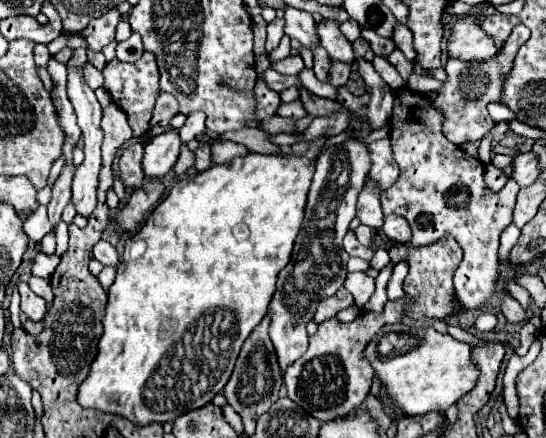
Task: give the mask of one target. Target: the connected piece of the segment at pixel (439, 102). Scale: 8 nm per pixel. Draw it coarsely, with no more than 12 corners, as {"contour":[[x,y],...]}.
{"contour":[[515,26],[485,62],[447,60],[437,92],[449,142],[481,140],[495,122],[489,102],[529,30]]}

